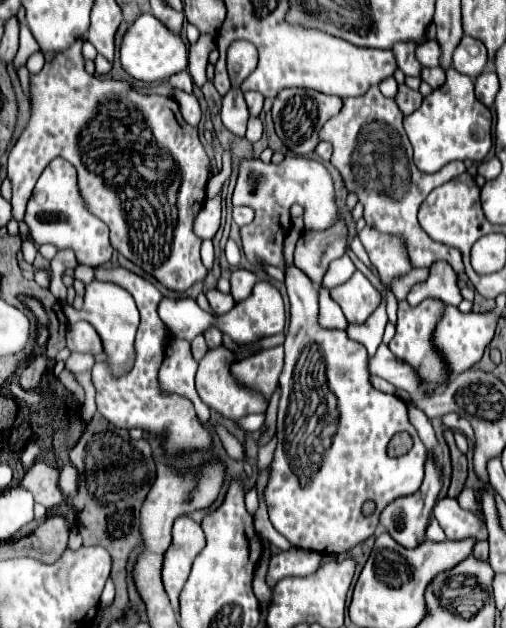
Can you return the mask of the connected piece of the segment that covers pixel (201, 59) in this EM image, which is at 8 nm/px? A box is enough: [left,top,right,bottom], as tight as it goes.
[187,35,215,87]

